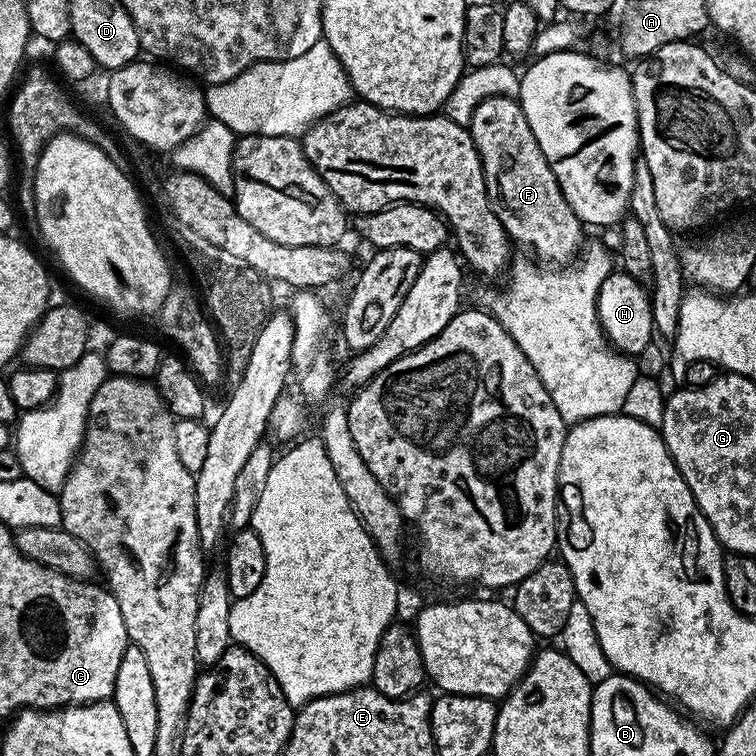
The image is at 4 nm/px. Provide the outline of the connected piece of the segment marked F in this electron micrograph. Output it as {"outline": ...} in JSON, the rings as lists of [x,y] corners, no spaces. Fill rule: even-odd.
{"outline":[[[514,96],[486,98],[482,106],[474,110],[470,131],[482,162],[488,197],[509,241],[529,248],[537,261],[548,266],[564,266],[575,261],[585,243],[585,225],[574,214],[570,202],[566,202],[558,178],[554,178],[554,170],[550,170],[550,162],[546,162],[546,154],[542,154],[542,146],[538,146],[538,138],[534,138],[534,130],[530,130],[530,122],[526,122],[519,99]]]}

